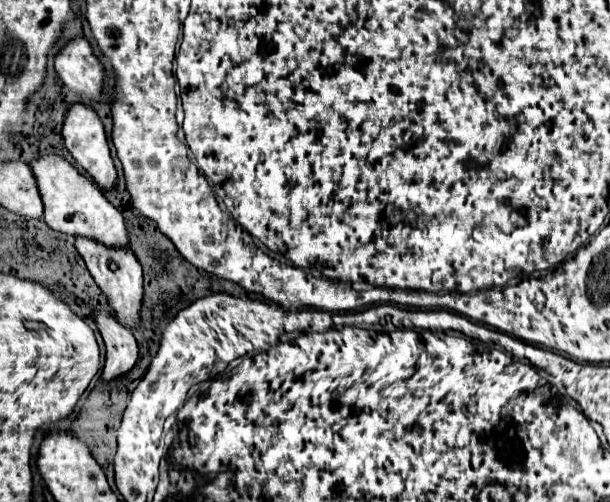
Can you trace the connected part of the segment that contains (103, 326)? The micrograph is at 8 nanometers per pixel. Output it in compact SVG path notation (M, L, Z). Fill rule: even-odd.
M95 311L95 323L103 335L107 353L105 363L101 369L101 383L113 381L125 373L131 371L131 367L137 361L139 349L133 333L125 329L113 315L107 315L103 311Z

